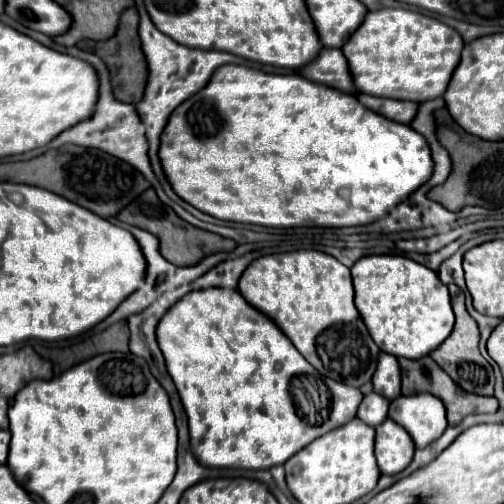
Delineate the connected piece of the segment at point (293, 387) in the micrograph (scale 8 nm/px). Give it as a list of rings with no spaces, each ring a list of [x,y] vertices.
[[[202,289],[202,291],[192,291],[186,297],[182,297],[174,307],[170,307],[166,311],[166,315],[160,319],[158,329],[156,329],[156,337],[158,337],[158,345],[166,357],[166,367],[168,373],[178,389],[178,395],[182,399],[186,417],[188,417],[188,429],[190,429],[190,447],[194,449],[194,457],[198,457],[198,461],[202,461],[202,465],[206,467],[240,467],[240,469],[270,469],[274,465],[284,465],[294,453],[298,453],[300,449],[304,449],[308,443],[312,443],[314,439],[322,437],[324,433],[346,425],[348,421],[352,421],[356,417],[356,409],[362,401],[362,393],[356,387],[350,385],[342,385],[338,381],[326,379],[322,377],[310,363],[304,361],[304,357],[298,353],[298,349],[290,343],[290,339],[260,311],[256,311],[254,307],[250,307],[244,297],[234,291],[234,289]]]

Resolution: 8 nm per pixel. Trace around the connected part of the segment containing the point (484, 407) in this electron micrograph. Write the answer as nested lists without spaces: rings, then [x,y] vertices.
[[[428,355],[422,357],[422,359],[416,359],[416,361],[412,361],[412,359],[398,359],[398,361],[400,361],[400,369],[402,369],[402,395],[430,393],[430,395],[438,397],[446,407],[450,427],[458,425],[466,415],[494,413],[498,409],[496,397],[482,397],[482,395],[474,395],[474,393],[466,393],[466,391],[458,389],[458,385],[454,385],[454,381],[442,371],[442,367]]]

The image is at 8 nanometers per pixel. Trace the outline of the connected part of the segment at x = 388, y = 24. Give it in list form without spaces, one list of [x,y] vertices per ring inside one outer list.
[[[378,9],[364,17],[362,25],[342,47],[342,53],[362,93],[422,103],[444,95],[462,49],[462,35],[434,17],[408,9]]]

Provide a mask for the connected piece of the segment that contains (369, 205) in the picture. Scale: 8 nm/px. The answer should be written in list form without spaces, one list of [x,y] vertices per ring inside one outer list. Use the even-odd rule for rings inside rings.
[[[222,65],[210,79],[210,83],[196,93],[190,101],[184,101],[176,111],[172,113],[164,133],[162,133],[162,147],[160,147],[160,159],[164,173],[168,181],[172,183],[174,191],[194,205],[196,209],[224,221],[236,221],[236,223],[250,223],[250,225],[264,225],[264,227],[350,227],[350,225],[368,225],[378,221],[378,217],[386,217],[394,205],[406,201],[414,189],[422,187],[430,173],[434,173],[434,161],[430,159],[430,147],[426,145],[426,139],[420,133],[414,133],[410,125],[398,125],[396,121],[390,121],[370,109],[366,109],[354,95],[342,93],[338,89],[332,89],[328,85],[314,83],[306,79],[300,73],[292,75],[274,75],[264,73],[246,65]]]

